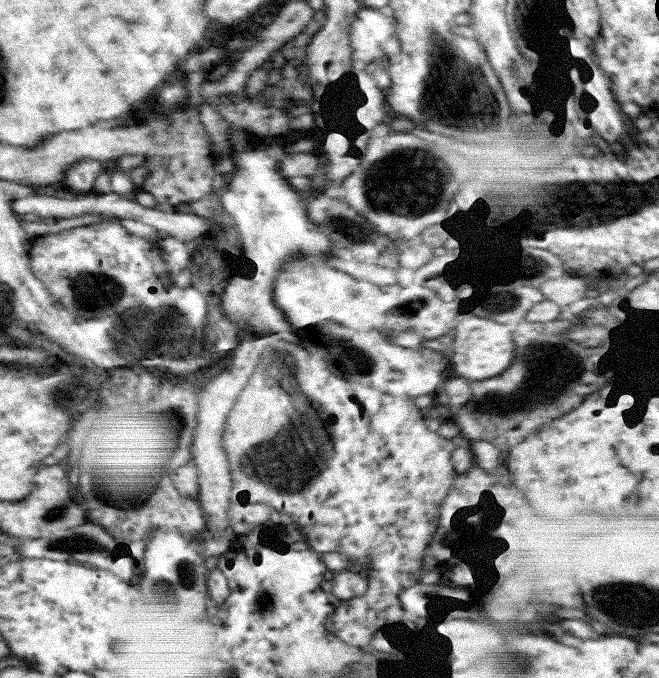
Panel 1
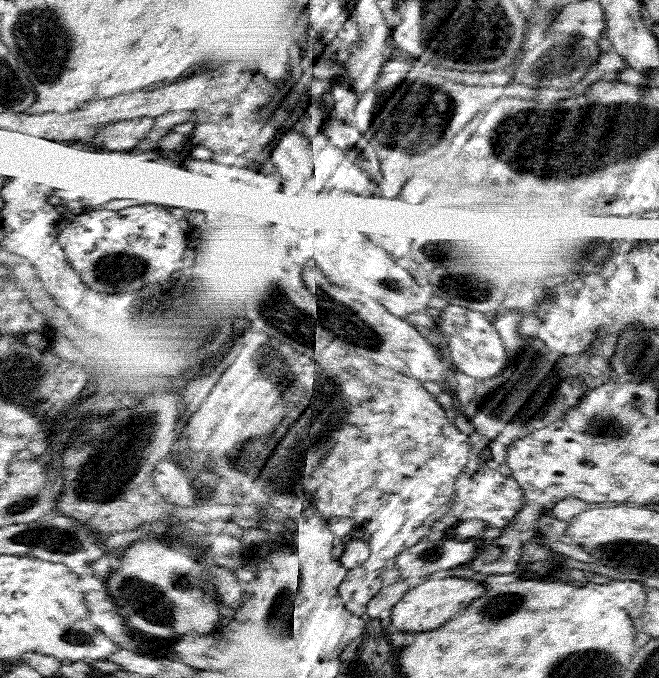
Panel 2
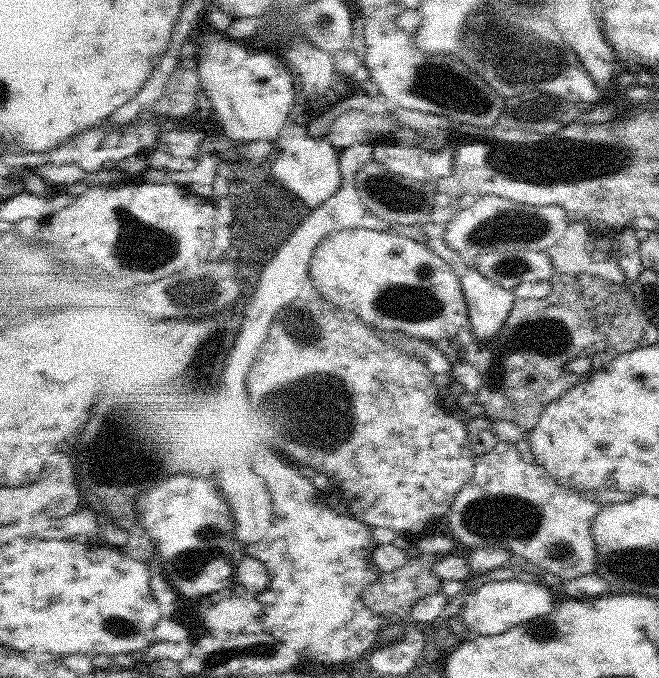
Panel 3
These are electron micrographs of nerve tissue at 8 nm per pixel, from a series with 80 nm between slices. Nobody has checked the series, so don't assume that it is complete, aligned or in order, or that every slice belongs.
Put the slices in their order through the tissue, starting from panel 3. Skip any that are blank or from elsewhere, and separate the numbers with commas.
3, 1, 2

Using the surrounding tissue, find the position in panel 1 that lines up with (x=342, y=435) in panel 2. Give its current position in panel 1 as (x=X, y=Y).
(x=329, y=475)

